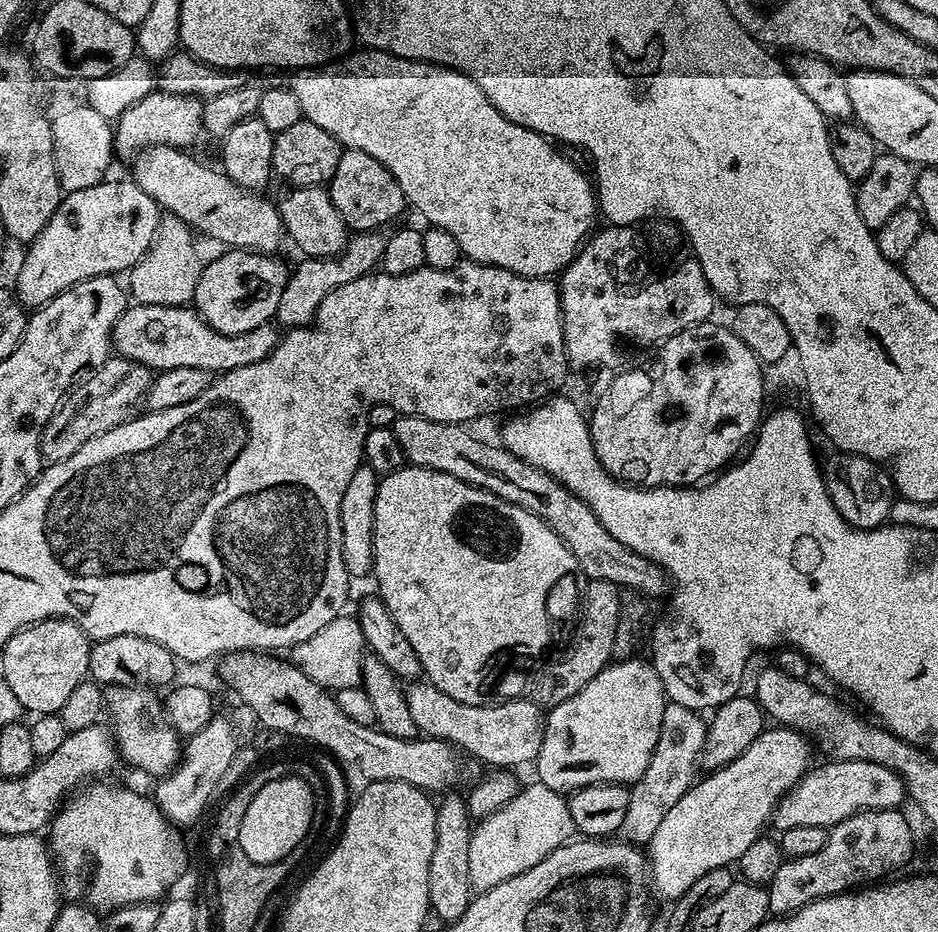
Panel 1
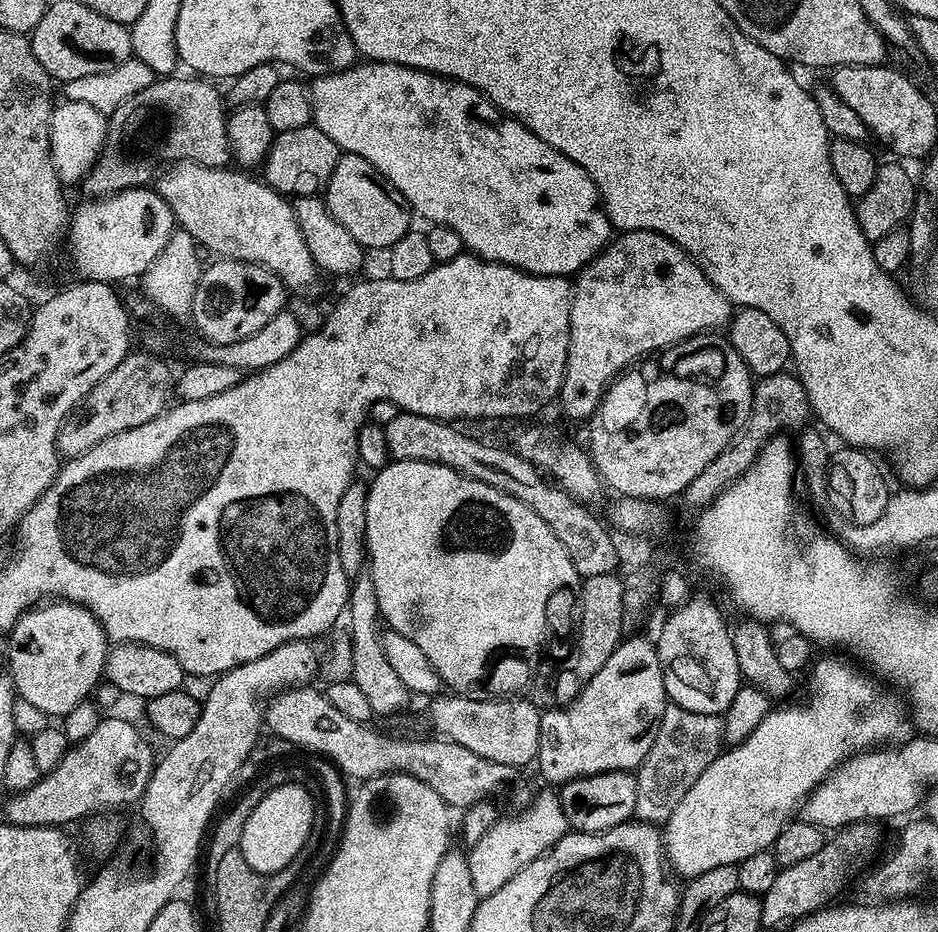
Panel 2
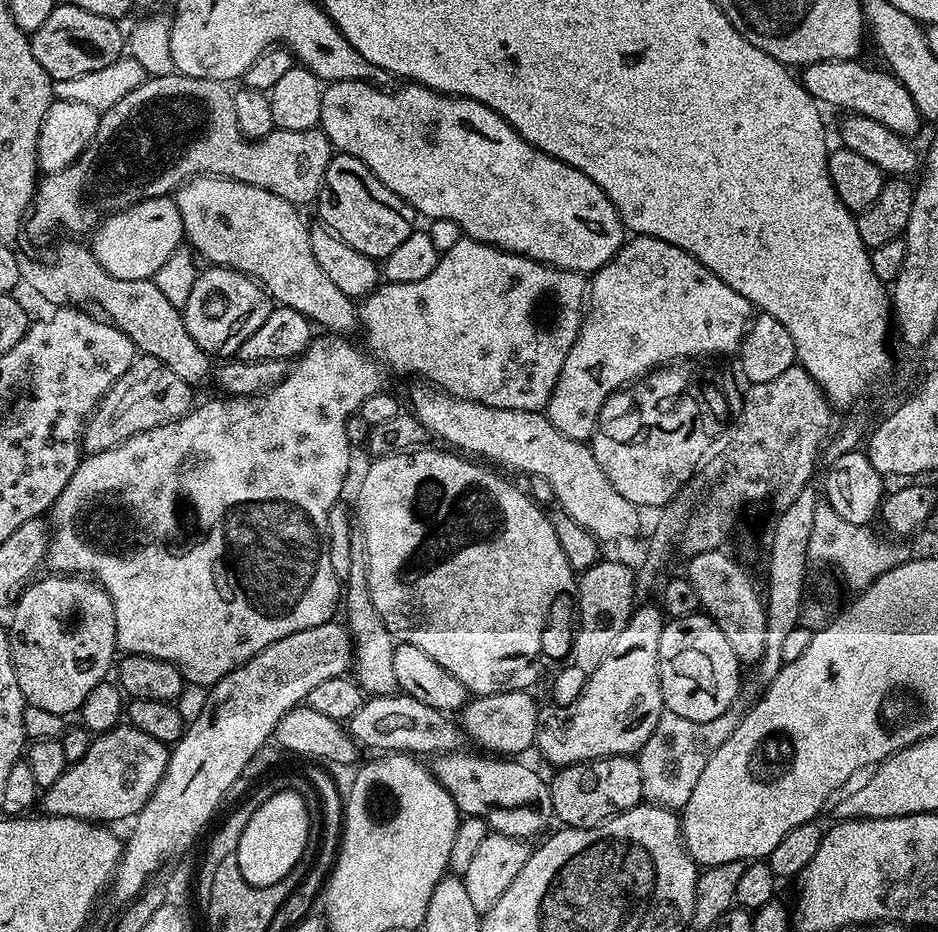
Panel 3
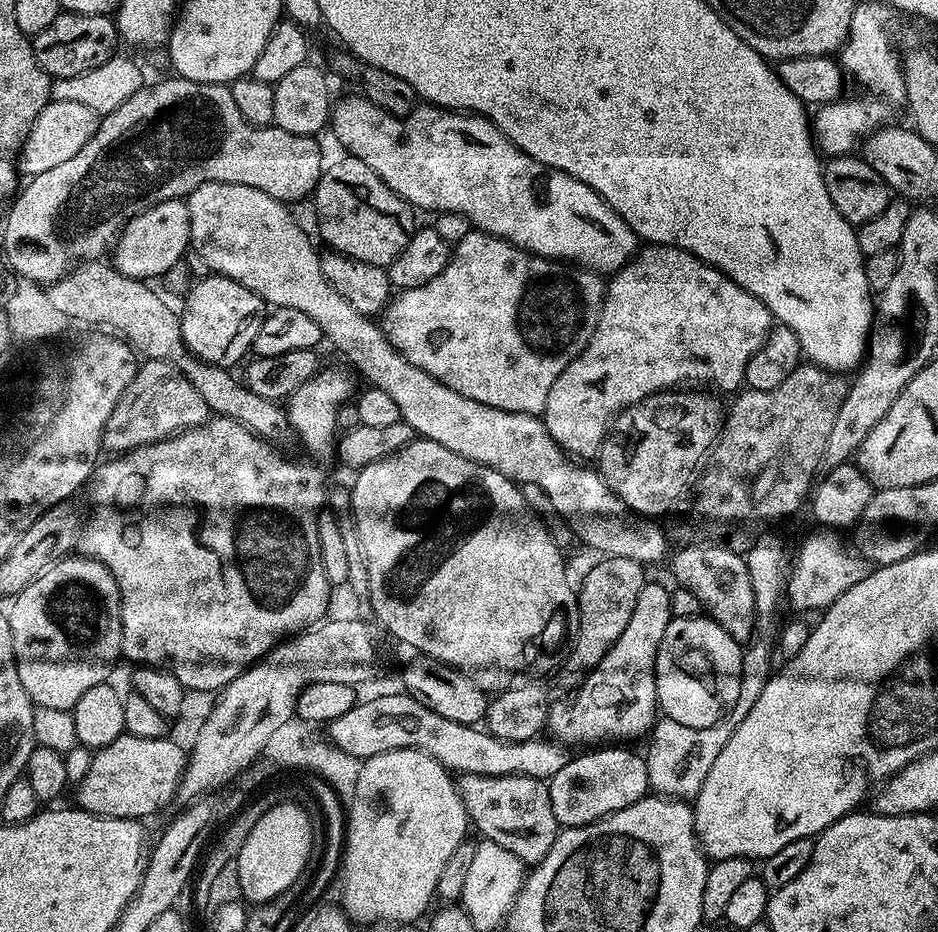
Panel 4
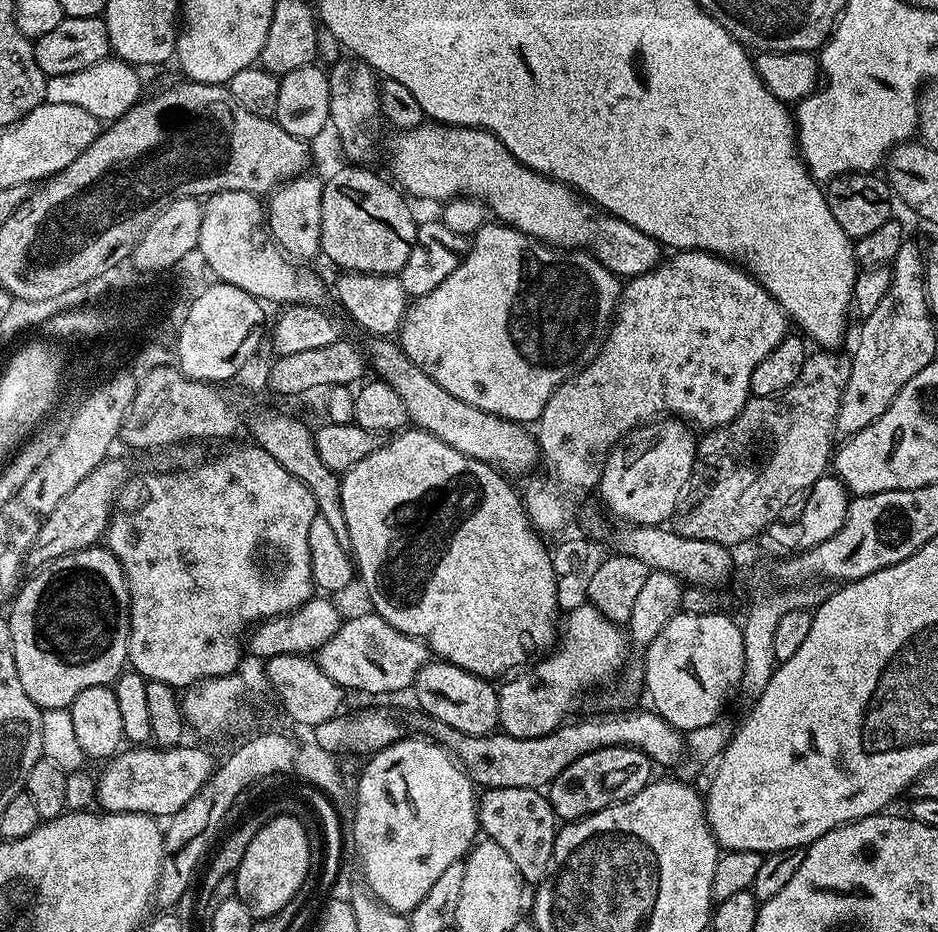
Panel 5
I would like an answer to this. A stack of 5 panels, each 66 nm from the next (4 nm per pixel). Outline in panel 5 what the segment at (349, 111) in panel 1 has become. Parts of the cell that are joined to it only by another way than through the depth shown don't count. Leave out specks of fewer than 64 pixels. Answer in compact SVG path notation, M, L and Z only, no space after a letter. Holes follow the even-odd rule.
M425 122L414 130L397 131L395 135L388 144L388 164L392 167L393 176L391 179L409 197L417 196L420 200L440 200L439 202L447 202L456 197L475 197L486 205L491 215L492 212L496 215L493 217L499 223L509 224L511 228L517 228L533 240L551 244L553 248L587 250L598 262L602 262L602 266L606 266L615 276L621 278L646 274L662 259L662 245L654 238L642 234L642 230L630 226L616 216L609 216L603 210L598 211L591 200L568 185L530 170L525 164L518 162L518 158L514 158L514 154L506 150L506 146L502 146L500 139L486 130Z

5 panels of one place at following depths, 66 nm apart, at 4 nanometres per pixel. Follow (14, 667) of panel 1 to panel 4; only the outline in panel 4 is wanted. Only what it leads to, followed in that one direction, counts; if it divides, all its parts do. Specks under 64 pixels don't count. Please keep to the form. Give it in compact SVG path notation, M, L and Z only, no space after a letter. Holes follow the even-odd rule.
M69 554L38 574L11 604L7 613L18 678L22 678L22 686L26 686L33 705L72 710L86 690L109 679L116 659L119 661L122 656L122 602L118 582L109 574L107 566L86 556Z

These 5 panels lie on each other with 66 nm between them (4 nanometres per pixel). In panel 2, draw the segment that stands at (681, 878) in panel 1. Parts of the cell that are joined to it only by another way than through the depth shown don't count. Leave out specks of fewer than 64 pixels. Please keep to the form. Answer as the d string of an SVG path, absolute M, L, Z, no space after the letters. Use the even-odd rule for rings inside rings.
M824 656L818 660L810 668L808 701L788 704L785 708L773 707L744 741L731 745L713 758L710 766L698 774L698 782L686 790L686 798L674 806L674 814L670 814L663 825L662 835L667 863L677 877L706 874L706 870L714 870L714 866L737 865L750 858L750 854L769 851L788 821L803 809L808 795L838 765L849 756L895 741L892 739L903 730L904 719L909 719L910 712L908 708L904 709L899 691L885 686L855 663L847 664L836 656Z

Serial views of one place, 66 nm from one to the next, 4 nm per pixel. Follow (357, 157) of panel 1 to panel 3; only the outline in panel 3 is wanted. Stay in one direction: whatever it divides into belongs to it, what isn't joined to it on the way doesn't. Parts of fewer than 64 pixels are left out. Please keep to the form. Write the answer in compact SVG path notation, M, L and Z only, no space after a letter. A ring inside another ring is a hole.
M343 154L333 155L326 166L320 195L314 201L320 211L319 223L342 238L346 246L354 246L358 254L366 254L371 260L383 261L390 250L396 249L414 231L412 207L394 190L386 187L358 158Z

